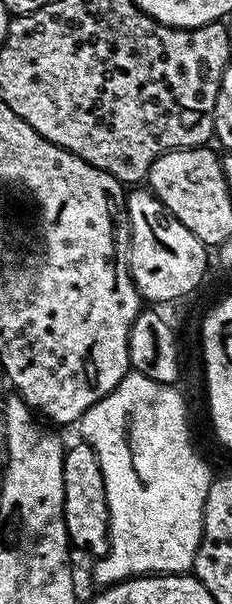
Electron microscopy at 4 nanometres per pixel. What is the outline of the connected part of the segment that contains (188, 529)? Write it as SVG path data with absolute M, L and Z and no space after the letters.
M129 371L121 379L121 383L117 383L117 387L112 393L105 395L97 403L93 403L93 407L89 407L89 411L85 411L83 418L77 422L77 429L83 432L82 440L90 445L99 463L108 505L110 546L107 557L102 558L97 564L99 566L95 569L95 577L100 581L100 586L110 587L120 581L148 575L162 575L165 573L183 575L194 566L195 552L199 550L199 540L203 537L203 504L207 498L207 487L213 480L213 472L211 473L210 467L195 454L185 399L175 388L174 384L154 381L151 377Z

